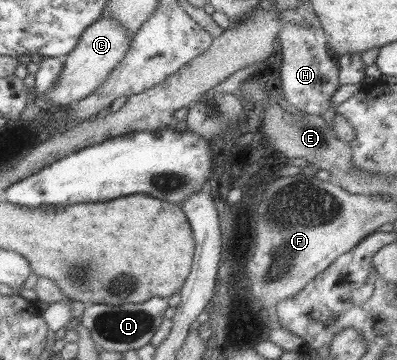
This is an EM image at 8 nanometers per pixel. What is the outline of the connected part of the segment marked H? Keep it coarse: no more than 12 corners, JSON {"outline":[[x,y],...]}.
{"outline":[[283,23],[287,103],[323,115],[340,86],[319,26]]}

